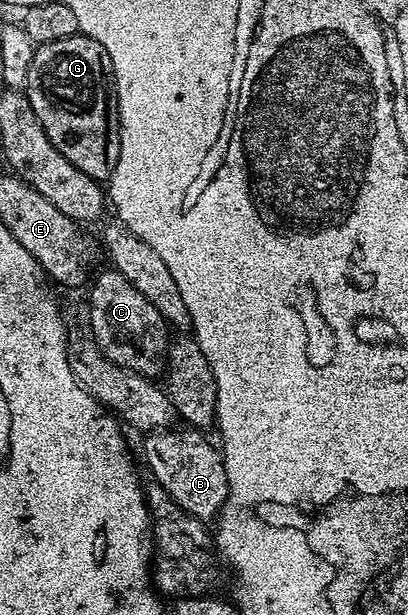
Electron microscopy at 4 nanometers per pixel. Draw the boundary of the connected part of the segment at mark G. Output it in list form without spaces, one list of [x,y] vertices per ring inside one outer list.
[[[81,33],[44,46],[36,45],[25,93],[53,148],[57,148],[69,164],[85,172],[85,176],[100,184],[106,183],[117,168],[121,140],[115,77],[111,74],[111,61],[105,48]]]

